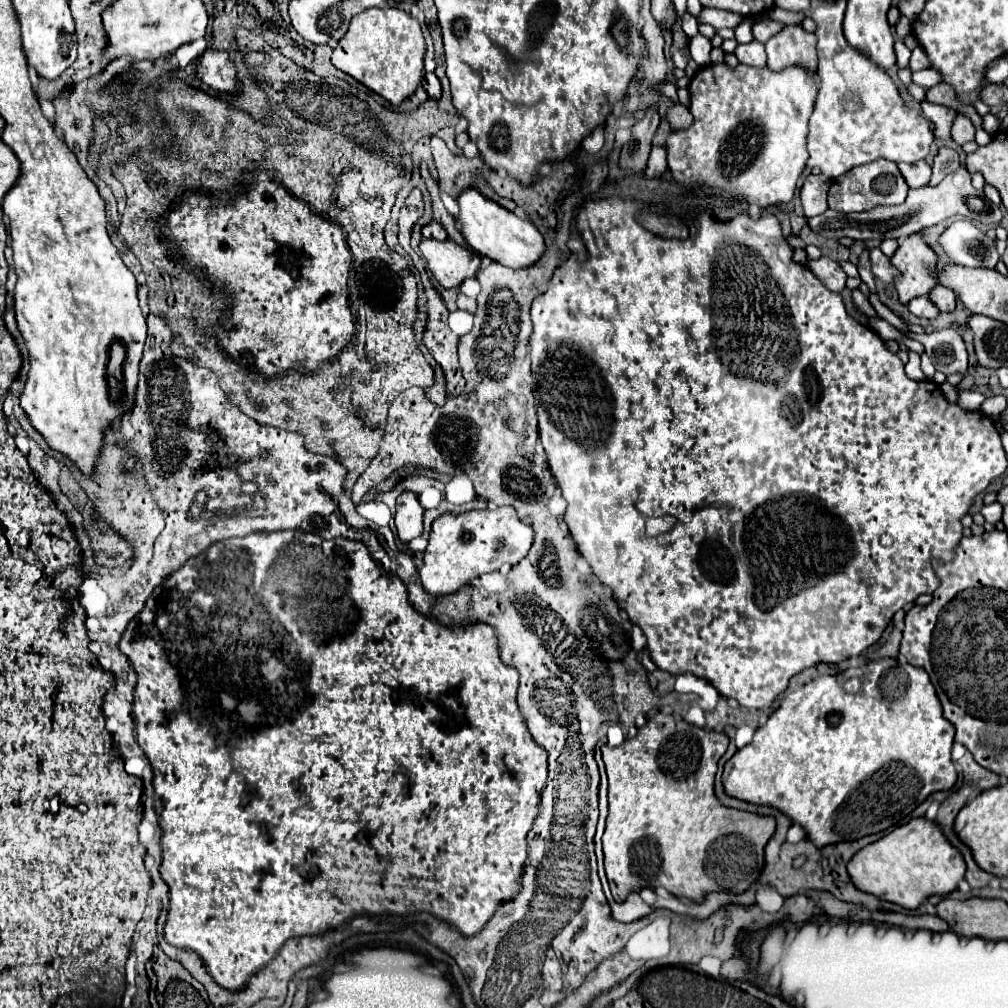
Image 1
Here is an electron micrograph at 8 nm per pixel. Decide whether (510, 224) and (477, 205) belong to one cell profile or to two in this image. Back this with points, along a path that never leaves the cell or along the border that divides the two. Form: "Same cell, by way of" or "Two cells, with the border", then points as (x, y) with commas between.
Same cell, by way of (494, 212)

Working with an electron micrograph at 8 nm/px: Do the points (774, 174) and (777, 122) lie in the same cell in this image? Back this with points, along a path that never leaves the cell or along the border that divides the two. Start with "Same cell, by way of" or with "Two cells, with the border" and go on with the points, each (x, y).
Same cell, by way of (778, 148)

